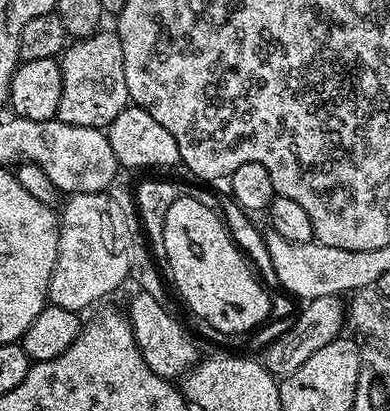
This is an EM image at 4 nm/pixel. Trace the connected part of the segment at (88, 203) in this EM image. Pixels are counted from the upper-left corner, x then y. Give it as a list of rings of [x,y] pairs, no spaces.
[[[96,192],[96,193],[79,193],[70,195],[66,199],[66,206],[62,210],[59,216],[59,238],[58,238],[58,252],[57,262],[54,264],[53,276],[50,278],[50,286],[47,289],[48,303],[52,306],[63,308],[66,311],[73,311],[75,313],[82,313],[83,309],[93,305],[101,298],[105,297],[106,294],[111,294],[123,281],[128,281],[131,273],[131,263],[133,261],[133,255],[131,255],[131,222],[127,219],[127,214],[123,211],[123,206],[115,198],[110,198],[110,193],[107,192]]]

